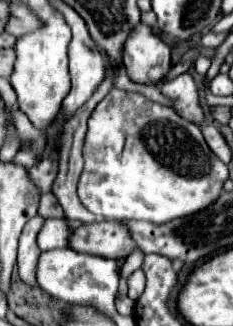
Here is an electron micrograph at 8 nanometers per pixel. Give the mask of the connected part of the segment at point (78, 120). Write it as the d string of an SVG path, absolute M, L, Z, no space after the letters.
M105 77L105 79L101 81L101 85L97 87L97 93L95 93L93 97L89 97L89 101L87 101L85 105L81 105L81 109L77 109L77 113L69 119L69 125L65 125L65 133L63 133L61 145L59 145L59 149L57 149L57 155L59 155L59 175L57 175L55 183L53 183L53 193L55 193L55 197L59 199L59 203L61 203L61 207L63 207L67 219L79 219L79 221L83 221L83 223L93 223L93 221L95 221L95 215L89 213L89 211L81 205L81 201L79 201L79 197L77 197L77 183L79 183L79 175L81 175L81 171L83 171L83 155L81 155L81 151L83 151L85 133L87 133L87 119L89 119L91 111L95 109L95 105L97 105L111 89L113 89L113 81L109 81L109 77Z

